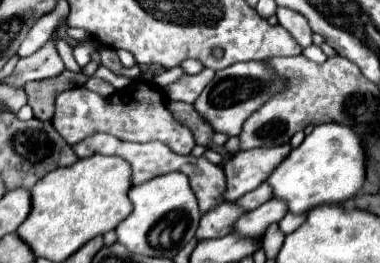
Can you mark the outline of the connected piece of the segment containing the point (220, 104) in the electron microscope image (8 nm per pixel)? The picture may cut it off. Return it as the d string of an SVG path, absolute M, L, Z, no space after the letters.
M265 60L241 62L215 72L215 80L207 84L203 94L197 98L197 112L215 128L215 132L225 132L229 136L239 136L243 122L259 110L267 100L275 98L285 90L285 78L281 78Z

